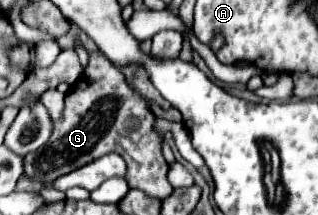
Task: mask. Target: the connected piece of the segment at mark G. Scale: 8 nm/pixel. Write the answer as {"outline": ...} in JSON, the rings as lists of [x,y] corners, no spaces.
{"outline":[[[91,53],[83,77],[65,97],[63,117],[53,123],[49,141],[39,151],[23,157],[23,173],[33,181],[49,183],[107,153],[119,153],[127,163],[125,179],[129,187],[141,189],[157,199],[167,199],[173,187],[167,181],[169,165],[163,159],[161,139],[153,131],[153,121],[155,115],[149,111],[149,105],[127,85],[121,71],[117,71],[103,53]]]}

